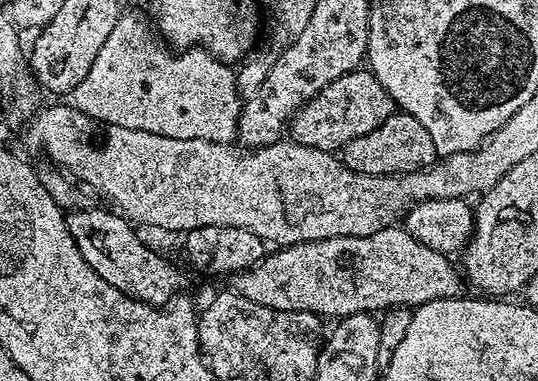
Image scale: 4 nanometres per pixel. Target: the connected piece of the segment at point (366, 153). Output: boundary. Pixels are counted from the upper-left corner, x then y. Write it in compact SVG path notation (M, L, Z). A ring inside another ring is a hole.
M396 111L384 123L380 123L378 129L368 131L368 135L360 135L358 139L352 139L340 150L340 160L347 169L353 173L373 173L381 175L384 173L410 173L414 169L425 169L427 165L434 164L436 154L432 139L428 136L428 131L420 127L420 123L412 115Z

